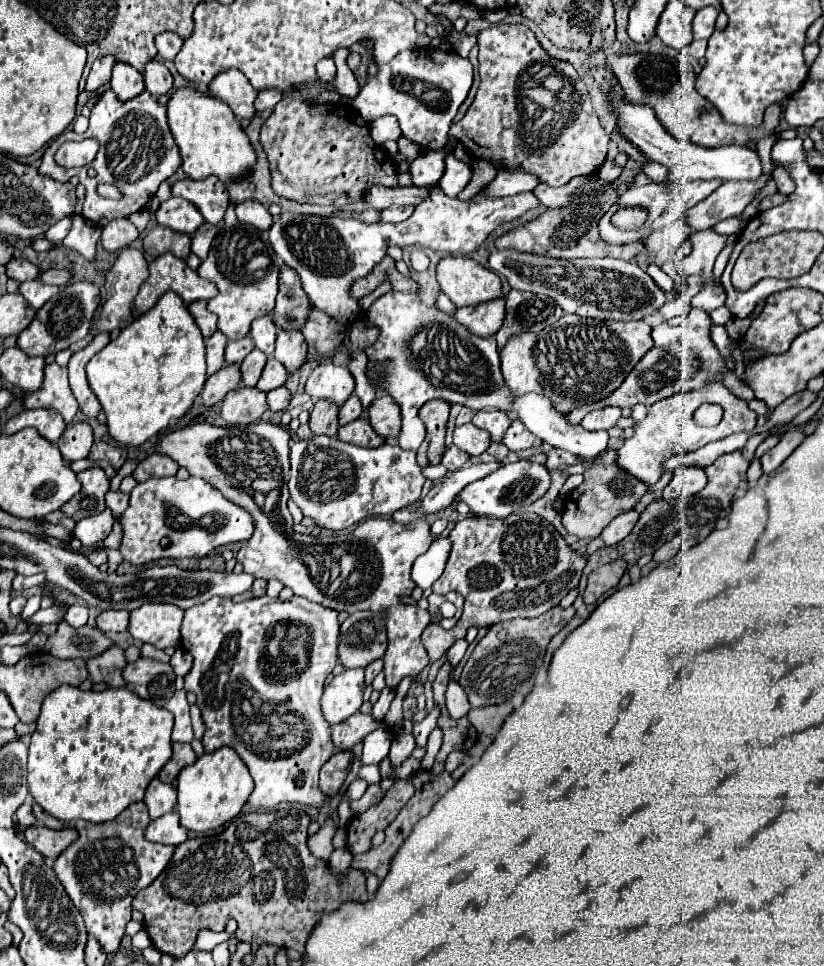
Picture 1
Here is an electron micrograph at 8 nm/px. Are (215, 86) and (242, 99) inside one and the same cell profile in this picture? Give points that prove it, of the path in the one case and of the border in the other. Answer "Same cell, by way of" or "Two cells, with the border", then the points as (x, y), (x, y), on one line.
Same cell, by way of (241, 99)

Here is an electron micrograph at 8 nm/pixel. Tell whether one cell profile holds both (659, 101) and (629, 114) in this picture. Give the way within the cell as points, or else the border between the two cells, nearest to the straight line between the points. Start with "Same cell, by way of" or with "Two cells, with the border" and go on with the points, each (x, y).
Two cells, with the border (607, 66), (617, 79), (624, 99), (634, 105), (649, 105), (652, 107), (662, 127), (672, 133), (676, 139), (709, 148), (725, 146)

